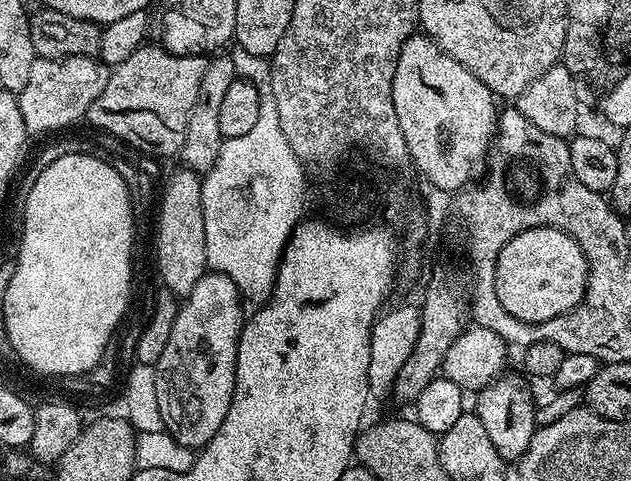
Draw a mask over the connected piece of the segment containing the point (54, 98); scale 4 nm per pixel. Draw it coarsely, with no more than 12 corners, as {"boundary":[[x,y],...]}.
{"boundary":[[36,59],[18,95],[26,127],[57,134],[88,113],[111,68]]}

